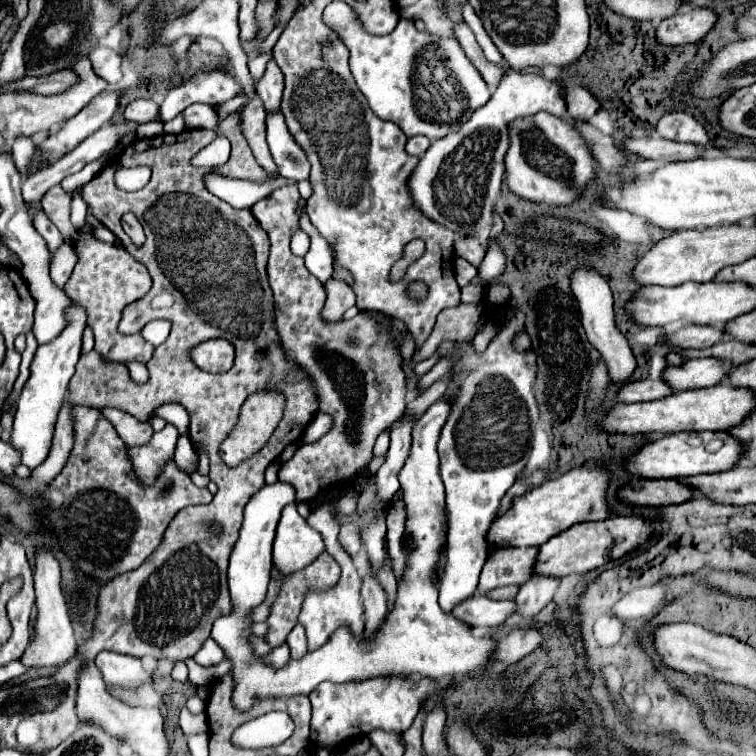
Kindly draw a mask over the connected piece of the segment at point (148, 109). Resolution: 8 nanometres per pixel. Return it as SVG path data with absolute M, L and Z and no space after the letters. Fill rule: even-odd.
M135 100L125 108L125 120L133 122L151 122L153 116L157 116L157 102L153 100Z

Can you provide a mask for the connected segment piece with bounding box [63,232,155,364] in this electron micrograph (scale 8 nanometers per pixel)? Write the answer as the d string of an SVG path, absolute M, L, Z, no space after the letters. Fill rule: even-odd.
M79 232L75 250L79 260L63 290L67 296L71 296L73 302L79 302L81 306L87 308L87 324L95 334L95 350L101 354L105 362L147 364L153 358L155 348L149 342L145 342L139 334L127 336L117 330L121 310L133 300L139 300L141 296L145 296L151 288L151 276L147 268L141 266L135 258L131 258L123 248L103 244L93 234Z

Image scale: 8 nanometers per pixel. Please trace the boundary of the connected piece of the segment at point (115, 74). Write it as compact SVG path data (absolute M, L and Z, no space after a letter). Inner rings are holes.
M95 46L89 54L89 60L93 62L93 70L97 76L101 76L103 80L115 84L121 80L121 64L123 64L123 56L115 54L111 48L105 46Z

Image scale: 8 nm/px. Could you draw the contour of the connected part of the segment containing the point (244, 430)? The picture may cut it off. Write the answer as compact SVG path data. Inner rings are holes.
M263 388L261 392L251 394L241 406L241 414L239 414L237 424L233 426L233 430L227 434L227 438L219 446L220 458L229 467L235 467L243 460L251 458L253 454L257 454L265 446L265 442L269 440L273 430L277 428L277 424L283 416L283 408L285 408L285 396L277 388Z

